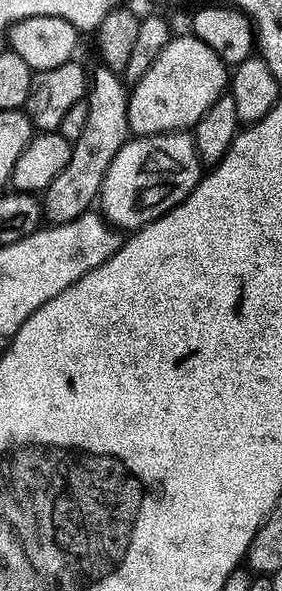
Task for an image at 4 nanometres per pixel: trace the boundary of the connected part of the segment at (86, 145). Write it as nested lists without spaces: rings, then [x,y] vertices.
[[[104,66],[92,69],[91,83],[87,88],[87,126],[83,134],[72,141],[71,162],[47,186],[43,193],[43,216],[50,225],[70,224],[84,212],[94,207],[101,194],[101,183],[107,174],[107,166],[119,154],[119,150],[130,139],[129,131],[129,98],[122,77]]]

